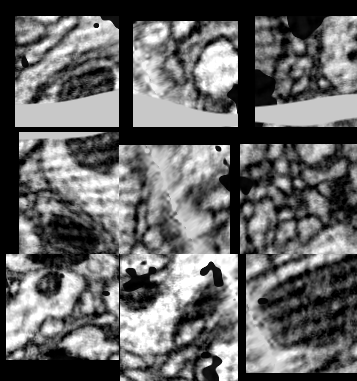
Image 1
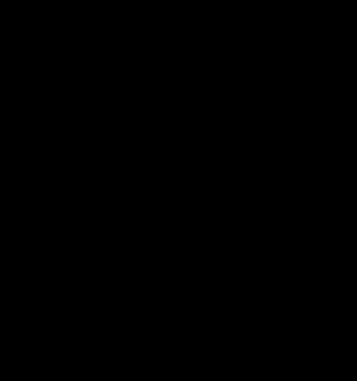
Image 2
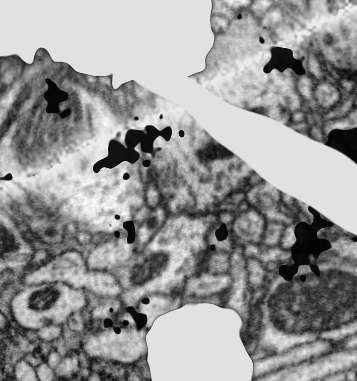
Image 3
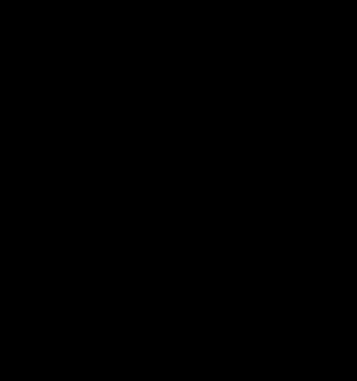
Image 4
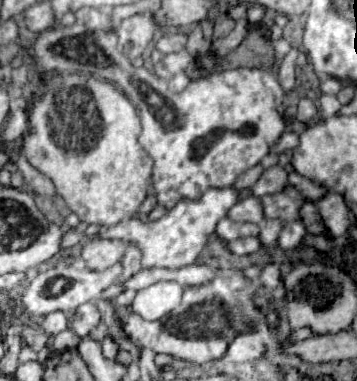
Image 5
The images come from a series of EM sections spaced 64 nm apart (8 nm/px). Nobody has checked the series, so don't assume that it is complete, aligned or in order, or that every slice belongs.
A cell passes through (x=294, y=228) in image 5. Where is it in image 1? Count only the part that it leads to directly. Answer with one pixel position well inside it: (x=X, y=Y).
(x=308, y=226)

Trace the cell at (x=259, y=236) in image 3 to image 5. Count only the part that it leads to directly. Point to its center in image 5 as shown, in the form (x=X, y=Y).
(x=251, y=210)

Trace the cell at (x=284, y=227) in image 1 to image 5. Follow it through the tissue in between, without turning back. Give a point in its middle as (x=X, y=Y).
(x=271, y=229)

